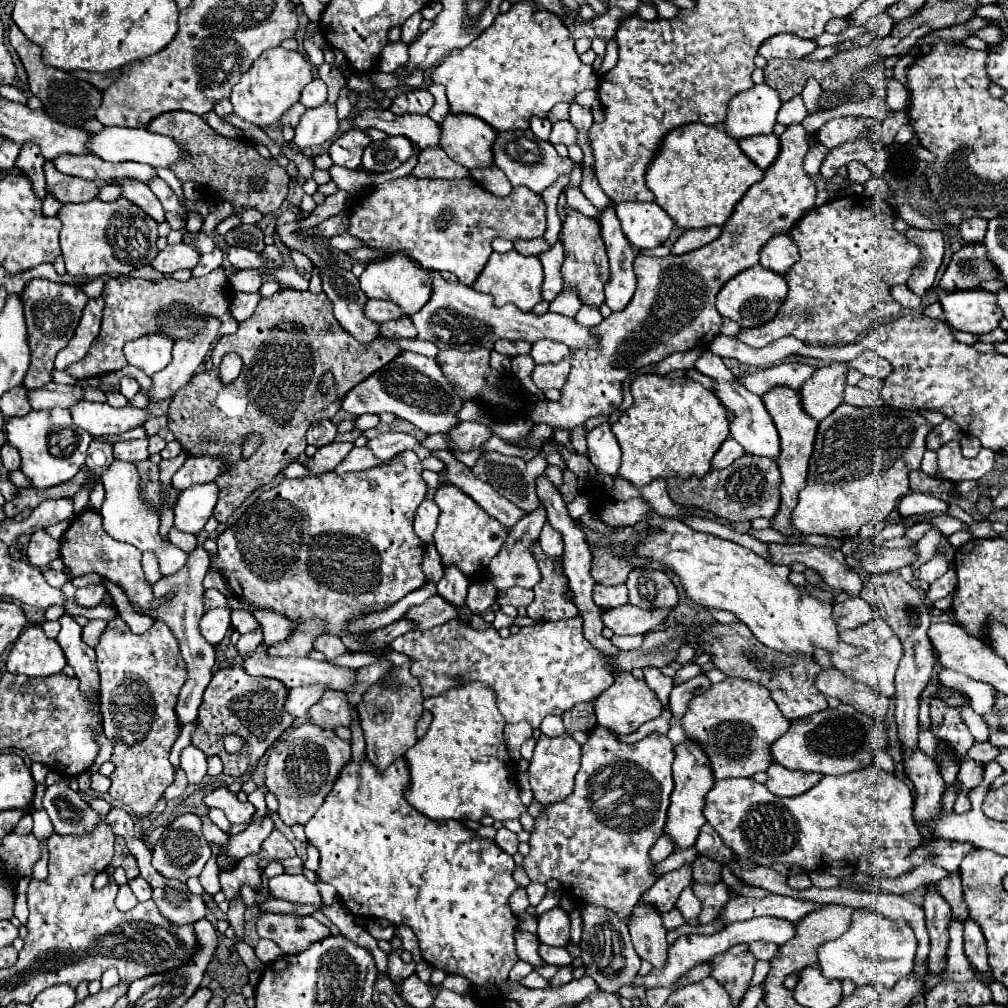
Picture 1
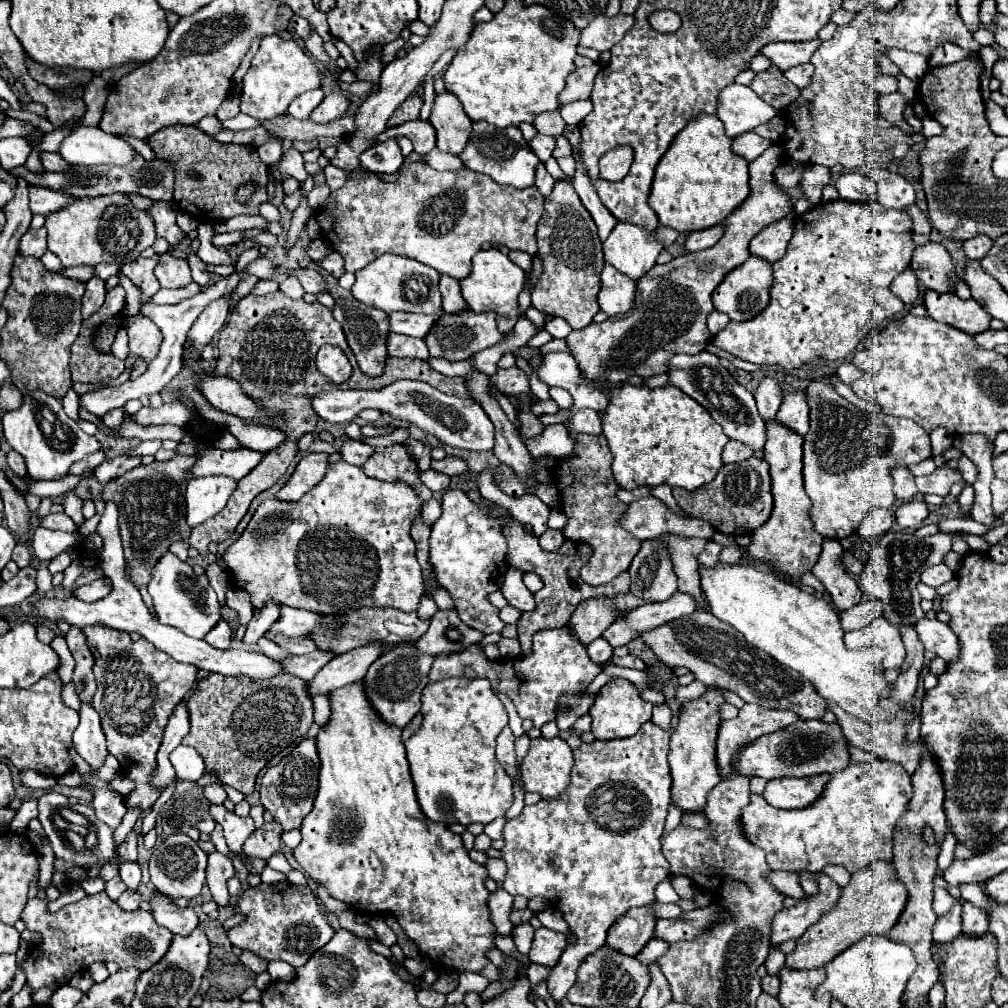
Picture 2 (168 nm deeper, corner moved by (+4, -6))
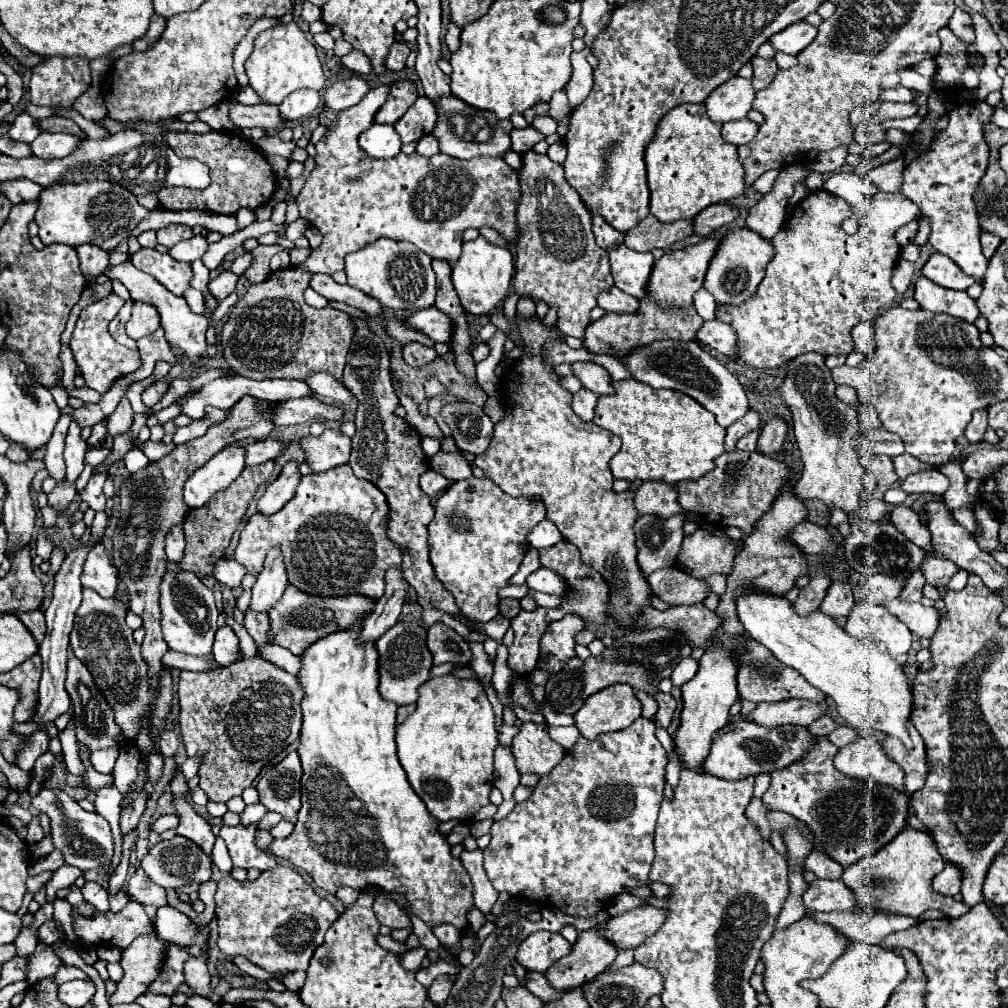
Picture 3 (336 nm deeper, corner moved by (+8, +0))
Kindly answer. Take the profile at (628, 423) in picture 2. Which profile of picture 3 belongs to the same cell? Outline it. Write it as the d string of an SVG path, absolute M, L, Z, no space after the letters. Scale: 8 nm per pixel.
M635 379L613 381L615 393L601 395L595 407L595 423L621 437L621 451L609 461L615 479L655 479L679 483L699 479L715 467L715 459L725 453L725 429L715 423L703 405L671 389L653 389Z

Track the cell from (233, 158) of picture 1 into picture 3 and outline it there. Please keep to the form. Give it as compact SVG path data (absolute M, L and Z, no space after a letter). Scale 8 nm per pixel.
M165 133L167 145L175 151L179 157L193 157L201 163L205 163L211 169L211 185L201 191L191 191L183 187L167 187L165 191L157 191L159 207L165 211L185 211L185 209L201 209L201 211L213 211L219 215L235 215L241 207L255 209L263 203L267 203L277 185L277 177L267 163L267 159L251 145L249 141L237 137L235 133Z

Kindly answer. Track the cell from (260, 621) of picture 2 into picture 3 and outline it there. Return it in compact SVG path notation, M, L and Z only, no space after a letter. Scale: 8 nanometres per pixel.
M273 547L267 553L263 571L259 573L259 577L253 585L251 609L265 613L275 601L281 599L285 587L287 587L287 571L285 571L285 563L283 563L283 553L279 551L279 547Z

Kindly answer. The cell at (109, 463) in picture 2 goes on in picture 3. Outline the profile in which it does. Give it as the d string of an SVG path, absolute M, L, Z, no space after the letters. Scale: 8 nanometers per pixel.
M93 473L89 479L87 487L79 491L81 499L93 509L93 511L103 511L105 509L105 495L103 495L103 483L107 479L107 473Z

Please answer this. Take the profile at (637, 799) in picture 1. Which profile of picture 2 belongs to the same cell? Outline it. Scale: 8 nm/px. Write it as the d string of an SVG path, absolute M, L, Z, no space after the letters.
M647 721L635 737L627 737L627 739L613 739L613 741L595 741L591 745L583 743L577 751L575 751L575 765L571 769L571 783L569 787L565 789L565 793L557 799L541 799L539 803L535 805L527 805L519 817L507 821L505 829L503 829L503 839L505 839L505 847L501 849L503 853L503 859L507 863L507 877L505 877L505 891L509 891L511 895L523 895L527 899L539 895L539 897L545 897L549 899L549 905L559 909L565 917L565 921L569 923L569 929L577 935L577 943L573 947L567 947L559 959L559 963L553 967L553 973L549 975L547 979L547 987L549 987L549 993L553 995L555 1003L559 1005L559 1001L567 995L567 991L571 989L571 985L575 983L575 973L577 973L577 967L583 963L583 957L587 957L587 953L593 953L597 947L601 947L607 939L607 929L623 915L627 913L627 909L631 907L639 907L639 905L647 905L655 899L655 887L669 875L667 869L667 859L663 857L661 853L661 845L659 845L659 839L661 839L661 833L663 833L663 823L665 823L665 817L667 817L667 807L671 803L671 775L669 775L669 765L667 765L667 753L669 753L669 739L671 739L671 731L665 731L661 727L657 727L653 721Z

